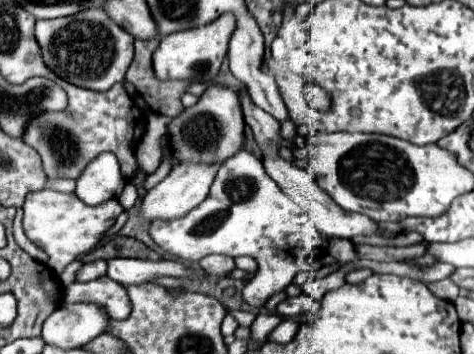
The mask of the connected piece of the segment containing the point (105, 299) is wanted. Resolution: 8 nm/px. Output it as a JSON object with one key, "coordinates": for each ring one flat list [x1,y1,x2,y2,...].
{"coordinates":[[101,276,91,282,73,282,65,288,67,302,93,302,105,306,113,320,125,320,131,314,131,302,125,288,113,282,109,276]]}

